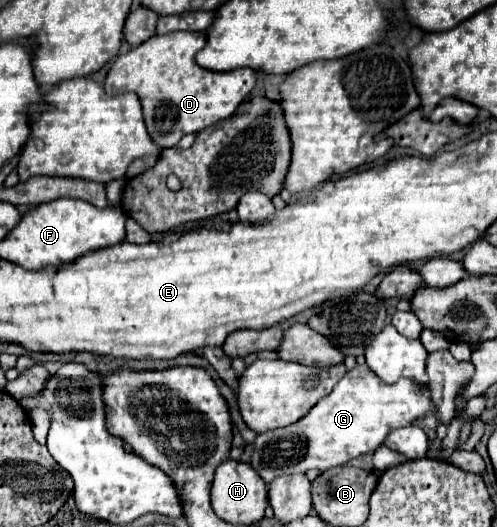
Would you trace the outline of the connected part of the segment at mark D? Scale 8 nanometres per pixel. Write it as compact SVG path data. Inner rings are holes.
M172 32L152 36L148 42L132 48L116 58L104 80L108 96L124 92L138 94L144 108L144 122L152 142L158 148L172 148L184 134L200 132L224 118L228 118L256 84L256 72L232 70L212 72L194 62L198 50L204 48L206 36L202 32Z

